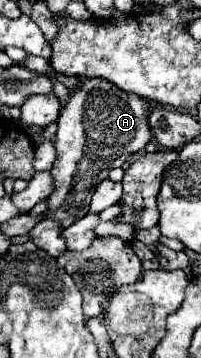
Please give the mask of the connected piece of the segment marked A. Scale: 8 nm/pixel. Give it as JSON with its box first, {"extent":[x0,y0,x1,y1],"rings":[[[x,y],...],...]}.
{"extent":[49,77,153,227],"rings":[[[103,77],[79,79],[79,85],[71,91],[57,121],[57,159],[51,169],[55,191],[49,196],[49,217],[59,219],[63,227],[69,227],[89,213],[95,187],[107,179],[111,169],[121,167],[129,155],[145,149],[153,139],[147,125],[147,113],[149,103],[137,95],[127,95],[111,81],[105,81]]]}

